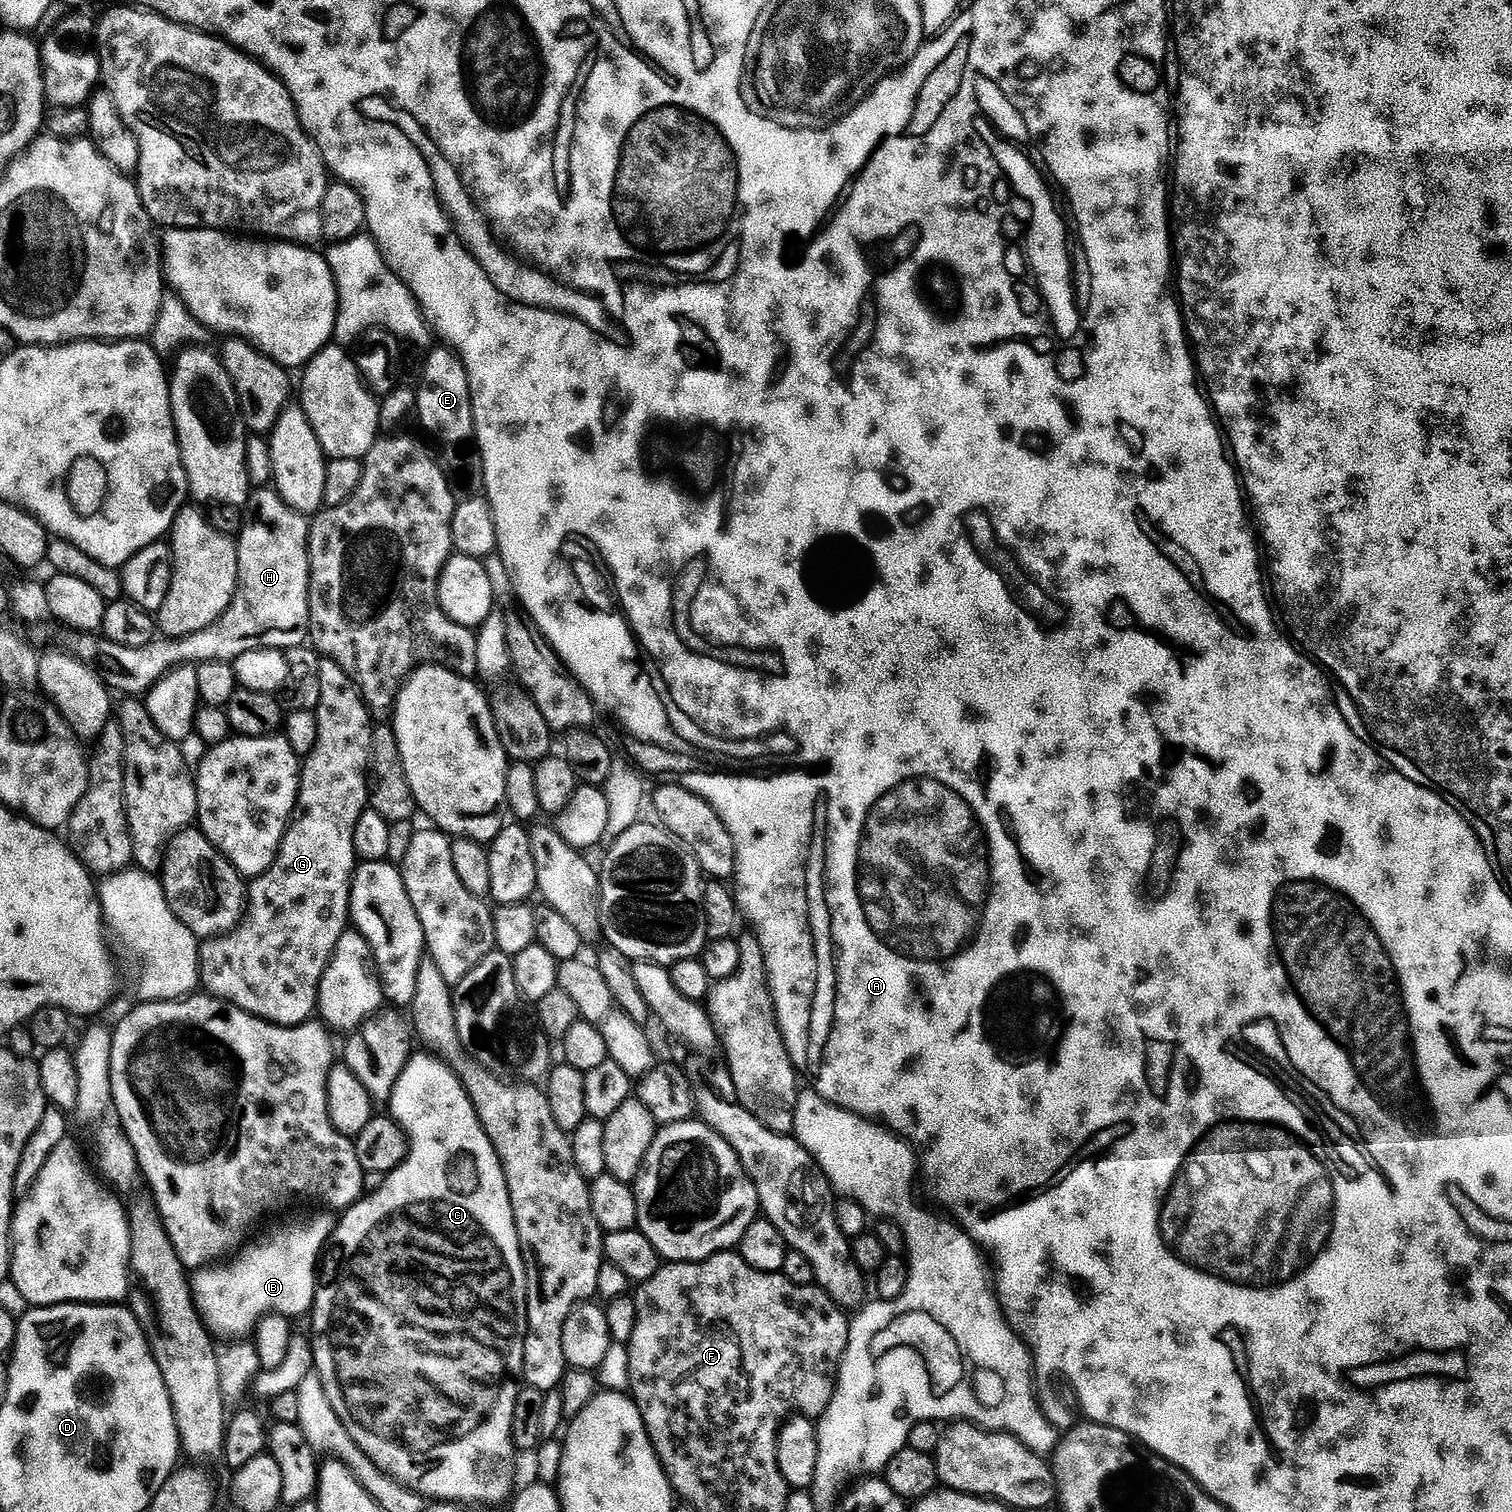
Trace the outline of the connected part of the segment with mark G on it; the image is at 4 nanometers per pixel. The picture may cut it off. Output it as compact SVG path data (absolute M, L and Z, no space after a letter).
M327 658L320 661L320 677L322 678L322 694L318 698L318 706L314 709L318 718L318 742L314 742L314 750L310 750L308 756L303 757L300 770L300 789L296 799L296 810L289 823L288 829L280 843L280 849L276 855L276 861L270 866L268 872L255 877L247 885L248 903L244 909L244 916L239 926L228 932L225 936L216 936L213 940L205 940L200 944L200 984L205 993L216 996L219 1000L225 1000L227 1004L238 1006L246 1010L250 1015L257 1016L270 1024L281 1024L284 1028L293 1028L299 1024L306 1024L313 1019L317 1011L316 995L320 989L320 979L326 970L328 960L332 957L332 951L338 946L338 938L349 927L350 917L348 915L348 889L352 886L352 874L358 867L358 857L354 850L354 826L358 818L369 807L368 786L370 783L368 772L368 747L374 727L374 716L365 702L355 682L338 666L336 660Z

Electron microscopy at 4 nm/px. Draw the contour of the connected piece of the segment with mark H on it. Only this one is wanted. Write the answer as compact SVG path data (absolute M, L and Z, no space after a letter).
M260 486L249 495L246 505L248 517L244 520L244 529L238 535L238 578L236 593L230 606L206 630L179 638L153 638L146 646L127 648L118 646L118 642L105 640L100 634L84 634L79 637L75 651L85 663L91 664L100 674L100 679L113 693L144 694L164 675L168 669L187 662L205 660L237 660L244 652L255 648L279 648L287 650L301 647L309 639L310 622L310 562L308 561L308 530L310 520L303 512L290 507L276 493L275 487Z

